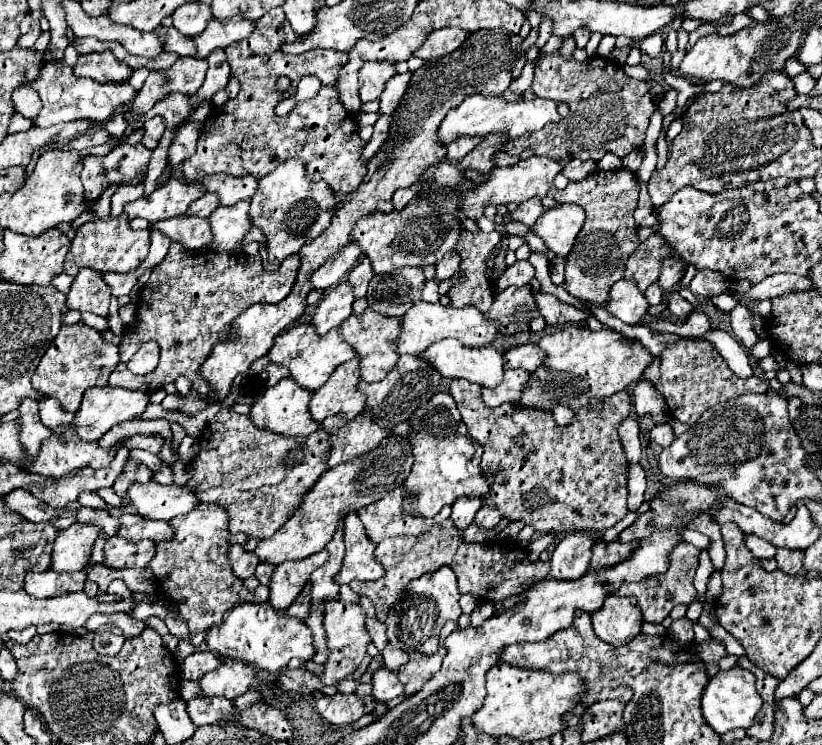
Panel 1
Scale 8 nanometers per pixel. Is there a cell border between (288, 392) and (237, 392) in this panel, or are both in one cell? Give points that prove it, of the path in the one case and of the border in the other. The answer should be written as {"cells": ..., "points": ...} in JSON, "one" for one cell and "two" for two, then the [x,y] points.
{"cells":"two","points":[[253,406],[264,396],[264,393],[270,387],[273,387],[278,381],[289,376]]}

